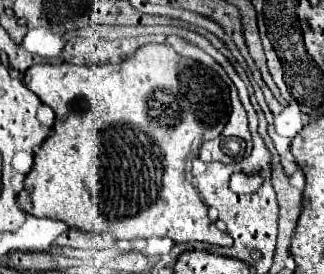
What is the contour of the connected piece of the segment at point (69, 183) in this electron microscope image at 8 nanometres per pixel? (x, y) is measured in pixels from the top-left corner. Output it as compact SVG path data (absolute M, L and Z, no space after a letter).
M146 44L142 48L136 50L136 54L132 54L128 60L120 62L120 64L102 64L102 66L76 66L76 64L36 64L32 68L26 70L24 74L24 84L44 102L48 104L54 112L56 112L56 122L52 128L52 136L48 136L40 150L34 154L34 166L28 172L26 180L24 180L24 190L18 194L18 204L22 206L22 210L26 214L32 216L46 216L46 218L54 218L64 222L70 228L78 228L78 230L86 230L92 232L96 230L98 234L110 234L118 240L134 240L134 238L152 238L152 236L168 236L174 242L208 242L208 244L218 244L218 246L232 246L232 236L220 232L208 218L208 208L206 204L200 200L196 188L192 186L192 160L198 156L200 144L202 144L202 136L204 132L208 132L208 140L216 138L226 122L228 122L228 114L230 114L230 90L224 84L224 80L210 68L206 68L204 64L190 60L190 58L182 58L178 56L170 46L166 44Z

